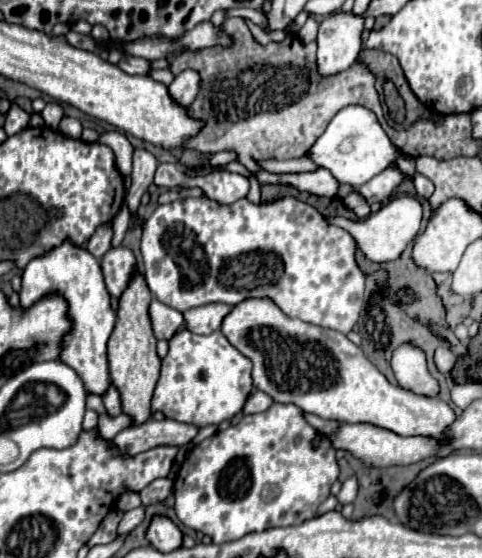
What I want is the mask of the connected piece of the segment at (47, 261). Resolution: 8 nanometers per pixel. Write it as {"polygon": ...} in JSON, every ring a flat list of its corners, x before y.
{"polygon":[[64,239,58,247,46,251,40,257,34,257,22,273,20,303,26,309,48,293,60,293,66,297,70,305,70,319,74,323,74,331,64,337,64,351,60,361,68,363,80,375,86,391,102,395,110,385,106,343,114,329,116,313,110,307,110,295,106,291,98,259,84,247,74,245,70,239]]}

